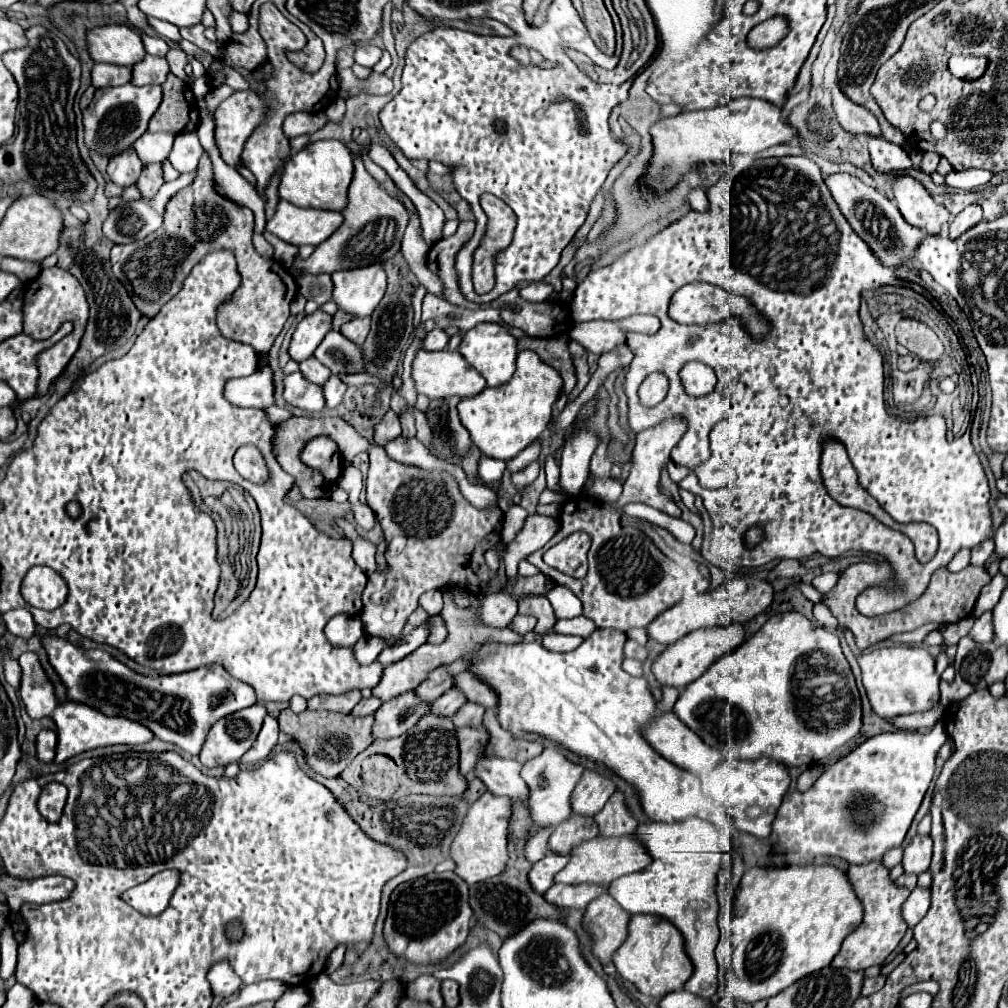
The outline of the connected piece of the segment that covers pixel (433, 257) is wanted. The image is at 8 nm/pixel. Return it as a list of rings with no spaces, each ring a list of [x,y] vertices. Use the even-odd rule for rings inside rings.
[[[461,221],[457,231],[455,231],[455,235],[451,235],[449,239],[437,241],[429,249],[429,253],[427,253],[427,267],[429,267],[429,271],[433,271],[443,281],[443,297],[449,303],[465,307],[465,309],[475,309],[475,305],[469,303],[459,293],[459,287],[455,285],[453,261],[455,261],[455,253],[473,235],[473,231],[475,231],[475,221]]]

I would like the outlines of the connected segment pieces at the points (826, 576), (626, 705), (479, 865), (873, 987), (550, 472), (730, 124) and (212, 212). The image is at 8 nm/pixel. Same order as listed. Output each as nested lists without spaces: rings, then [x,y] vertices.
[[[823,573],[823,575],[819,575],[819,577],[815,577],[815,579],[811,581],[811,585],[813,585],[819,593],[827,593],[835,583],[837,583],[837,573]]]
[[[597,629],[581,643],[581,647],[571,653],[551,653],[541,643],[485,643],[477,653],[471,655],[467,671],[479,677],[497,693],[497,721],[505,731],[509,731],[513,737],[521,737],[521,733],[535,733],[539,737],[547,737],[555,745],[561,745],[579,757],[607,767],[637,791],[641,809],[651,821],[677,823],[691,817],[699,817],[711,821],[717,827],[731,827],[729,815],[719,815],[719,807],[715,807],[711,799],[701,795],[699,777],[663,759],[641,737],[639,727],[649,723],[657,715],[657,709],[645,677],[633,677],[621,667],[625,659],[625,641],[627,635],[619,629]]]
[[[483,793],[463,819],[457,837],[451,843],[451,859],[455,861],[455,873],[469,885],[495,877],[503,871],[507,863],[507,819],[511,815],[511,799]]]
[[[877,975],[877,977],[867,977],[865,979],[865,983],[863,983],[863,995],[871,995],[871,993],[875,993],[875,991],[879,991],[883,985],[885,985],[885,975]]]
[[[547,457],[543,467],[545,467],[545,473],[547,473],[547,489],[551,489],[555,493],[563,493],[561,487],[559,487],[559,467],[553,461],[553,457]]]
[[[743,97],[743,99],[733,99],[731,103],[715,109],[701,109],[701,111],[685,111],[675,117],[661,119],[651,127],[651,137],[653,137],[653,159],[651,159],[651,169],[649,169],[649,185],[663,191],[671,189],[677,185],[683,173],[687,173],[691,167],[697,163],[705,161],[723,161],[729,157],[729,153],[759,153],[763,149],[769,149],[771,145],[779,143],[789,143],[793,139],[799,139],[799,131],[789,125],[781,117],[781,109],[775,107],[773,103],[767,103],[763,99],[753,99],[753,97]]]
[[[203,153],[199,161],[201,167],[195,181],[185,189],[177,191],[167,203],[163,227],[147,235],[147,239],[121,247],[115,245],[111,249],[115,277],[125,285],[131,301],[141,311],[141,315],[151,319],[181,289],[185,277],[189,275],[191,267],[195,267],[195,263],[199,263],[209,251],[231,249],[239,263],[241,285],[233,293],[233,299],[227,299],[223,305],[219,305],[217,327],[225,337],[243,341],[251,345],[257,353],[267,353],[289,317],[289,303],[297,293],[295,277],[291,275],[291,297],[287,297],[285,269],[279,263],[263,259],[253,247],[255,217],[251,209],[247,213],[239,203],[219,195],[215,191],[209,155]]]

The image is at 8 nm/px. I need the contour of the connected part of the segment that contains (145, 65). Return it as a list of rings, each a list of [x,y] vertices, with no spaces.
[[[145,55],[143,61],[133,65],[131,73],[133,73],[131,83],[135,83],[135,85],[151,85],[151,83],[161,85],[169,73],[169,65],[163,57]]]

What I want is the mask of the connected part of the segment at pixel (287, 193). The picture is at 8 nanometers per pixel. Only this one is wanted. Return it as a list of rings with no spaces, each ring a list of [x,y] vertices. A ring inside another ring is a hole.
[[[337,139],[315,141],[287,159],[281,173],[279,197],[297,207],[341,211],[347,205],[347,187],[351,179],[353,179],[351,151]]]

